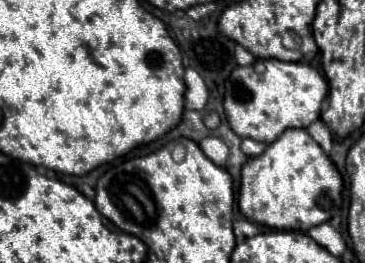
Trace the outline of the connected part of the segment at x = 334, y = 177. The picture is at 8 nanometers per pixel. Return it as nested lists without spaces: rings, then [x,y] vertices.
[[[287,129],[259,157],[243,165],[239,209],[253,223],[285,231],[307,231],[331,219],[331,211],[343,203],[341,191],[343,177],[313,137],[305,129]]]

